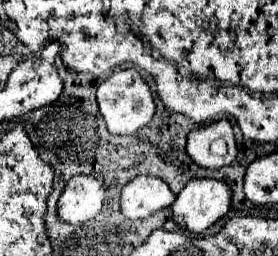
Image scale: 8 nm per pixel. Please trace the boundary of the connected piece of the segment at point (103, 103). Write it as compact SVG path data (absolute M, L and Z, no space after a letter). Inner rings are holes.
M136 70L114 72L110 78L106 78L98 86L96 100L98 100L100 114L104 116L110 134L136 134L142 126L146 126L152 120L152 116L156 112L150 88Z

